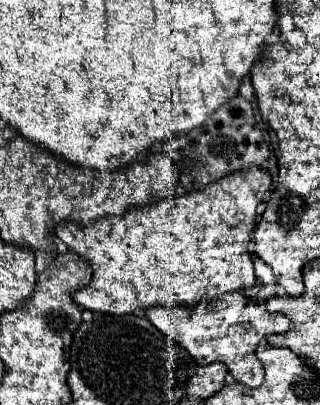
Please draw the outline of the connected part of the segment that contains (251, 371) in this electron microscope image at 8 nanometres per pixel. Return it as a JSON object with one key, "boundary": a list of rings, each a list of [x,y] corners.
{"boundary":[[[243,292],[223,294],[217,302],[201,302],[197,308],[187,310],[181,306],[157,306],[147,310],[147,318],[163,334],[177,340],[199,366],[211,362],[223,362],[235,382],[259,388],[263,384],[263,366],[255,356],[255,348],[269,334],[285,334],[289,330],[289,318],[283,314],[271,314]]]}

